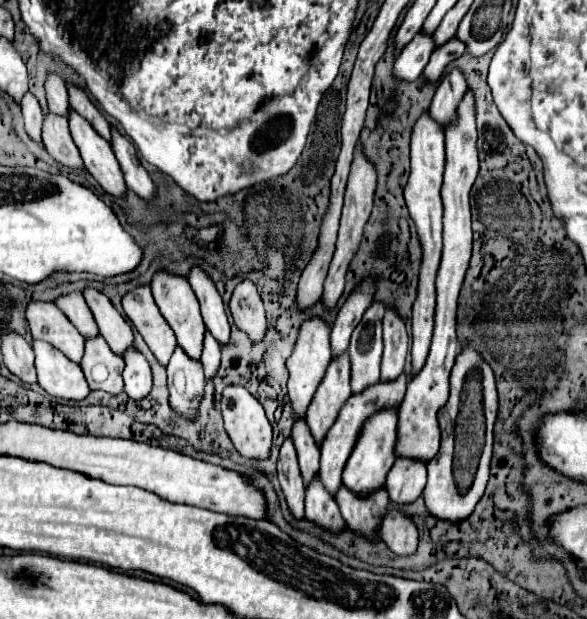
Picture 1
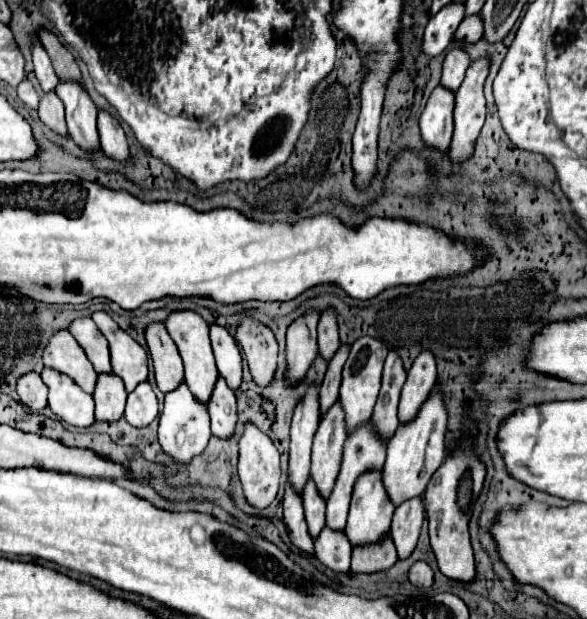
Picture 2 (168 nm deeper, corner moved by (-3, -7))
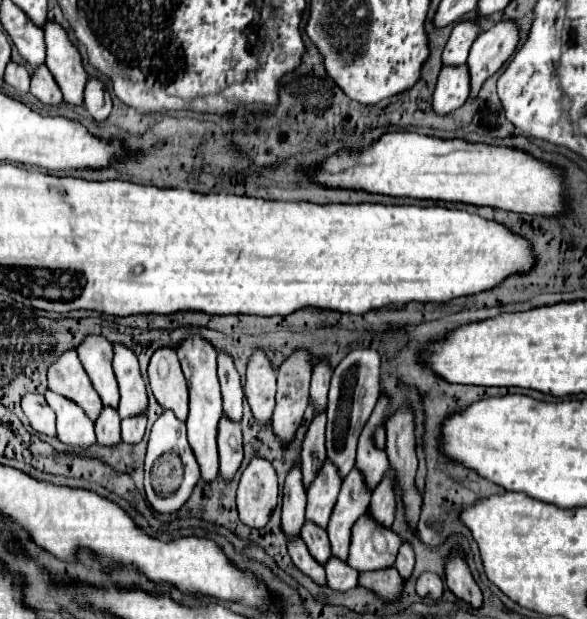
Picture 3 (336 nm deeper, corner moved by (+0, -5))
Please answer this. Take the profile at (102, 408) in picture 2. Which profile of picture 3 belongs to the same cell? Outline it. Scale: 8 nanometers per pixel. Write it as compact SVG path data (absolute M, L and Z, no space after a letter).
M104 407L96 421L96 441L104 447L116 447L120 441L120 417L112 407Z

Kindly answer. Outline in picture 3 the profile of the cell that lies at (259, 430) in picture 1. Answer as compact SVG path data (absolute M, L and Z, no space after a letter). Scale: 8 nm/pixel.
M260 457L252 459L240 477L236 495L240 521L250 529L266 527L276 507L276 497L278 481L272 463Z

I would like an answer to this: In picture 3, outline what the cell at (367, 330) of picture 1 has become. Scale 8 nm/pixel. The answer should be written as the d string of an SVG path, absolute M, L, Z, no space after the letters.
M356 349L348 353L332 373L330 393L328 393L328 425L326 425L326 453L330 463L338 469L338 475L344 479L346 473L354 467L356 443L358 437L374 411L374 405L380 397L380 355L372 349Z

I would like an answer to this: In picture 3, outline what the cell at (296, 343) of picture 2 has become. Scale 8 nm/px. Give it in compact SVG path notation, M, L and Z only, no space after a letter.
M296 351L278 369L278 393L276 411L272 419L272 431L276 439L286 447L292 443L298 425L302 423L304 411L308 407L308 389L312 363L306 351Z

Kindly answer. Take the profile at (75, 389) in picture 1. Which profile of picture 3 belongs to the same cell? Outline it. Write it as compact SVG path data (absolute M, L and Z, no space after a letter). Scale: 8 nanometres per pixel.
M46 391L46 401L56 413L60 443L74 449L76 453L88 453L96 443L96 435L94 423L86 417L86 413L78 405L74 405L74 401L68 401L66 397L52 391Z

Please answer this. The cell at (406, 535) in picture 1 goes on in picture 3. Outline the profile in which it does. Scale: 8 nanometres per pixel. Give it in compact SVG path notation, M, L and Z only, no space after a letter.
M422 573L418 583L416 583L416 591L420 597L430 597L434 601L442 599L442 593L444 593L444 583L438 575L434 573Z

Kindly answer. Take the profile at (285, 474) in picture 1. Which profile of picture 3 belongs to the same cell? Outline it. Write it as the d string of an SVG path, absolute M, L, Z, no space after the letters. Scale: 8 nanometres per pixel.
M300 539L290 541L290 543L288 543L288 553L290 553L294 565L296 565L306 577L310 577L310 579L312 579L316 585L320 585L320 587L326 585L324 567L318 565L318 561L314 561L314 557L310 557L304 541L300 541Z

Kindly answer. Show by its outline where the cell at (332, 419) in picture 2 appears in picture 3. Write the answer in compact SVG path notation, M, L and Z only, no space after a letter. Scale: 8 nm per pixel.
M330 461L324 463L324 467L320 469L318 477L314 479L314 483L308 489L308 507L306 507L306 521L326 529L332 509L336 505L338 493L340 493L340 477L334 465L330 465Z

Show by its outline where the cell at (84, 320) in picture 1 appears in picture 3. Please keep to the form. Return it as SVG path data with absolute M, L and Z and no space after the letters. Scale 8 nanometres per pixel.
M88 335L82 345L78 347L80 363L84 365L84 371L88 373L94 389L98 391L104 405L118 407L118 383L112 371L112 343L98 335Z

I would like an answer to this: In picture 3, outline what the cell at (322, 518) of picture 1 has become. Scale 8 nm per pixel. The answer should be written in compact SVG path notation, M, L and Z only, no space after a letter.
M332 557L326 563L326 575L328 575L328 587L334 591L350 591L358 587L358 573L350 569L350 565L342 563L338 557Z

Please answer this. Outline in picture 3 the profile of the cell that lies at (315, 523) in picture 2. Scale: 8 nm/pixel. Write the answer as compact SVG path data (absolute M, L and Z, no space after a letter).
M304 523L302 527L302 541L306 543L310 555L320 563L326 565L326 561L332 557L330 553L330 541L324 529L320 529L314 523Z

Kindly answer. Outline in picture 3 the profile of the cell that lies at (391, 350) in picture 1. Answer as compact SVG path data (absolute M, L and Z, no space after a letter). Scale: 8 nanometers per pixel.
M380 397L378 405L376 405L374 413L370 415L370 419L368 419L368 423L366 423L366 427L364 427L362 435L360 435L360 441L358 441L356 469L362 473L362 479L364 479L364 483L366 483L366 487L370 491L374 491L378 487L378 483L384 477L384 473L388 471L388 457L386 457L386 453L376 449L374 441L372 441L372 433L374 433L376 427L382 425L386 409L388 409L388 399Z

